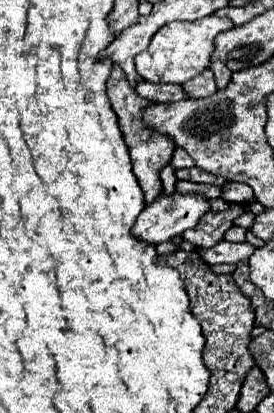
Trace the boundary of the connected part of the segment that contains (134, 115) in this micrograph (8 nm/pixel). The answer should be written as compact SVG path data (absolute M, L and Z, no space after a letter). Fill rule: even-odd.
M113 66L113 72L111 72L111 78L107 80L107 96L111 100L111 106L119 118L119 128L123 132L123 138L125 138L125 144L129 148L129 154L131 154L131 162L133 162L133 174L137 176L139 180L139 186L143 188L145 192L145 204L151 204L155 198L161 196L163 192L163 186L161 186L161 178L159 178L159 172L163 170L163 166L167 166L171 162L171 156L173 156L173 150L175 150L175 144L171 142L171 138L147 128L143 124L143 114L141 110L145 106L149 106L149 102L145 98L141 98L131 86L129 82L125 80L125 74L123 70L119 70L117 66Z

